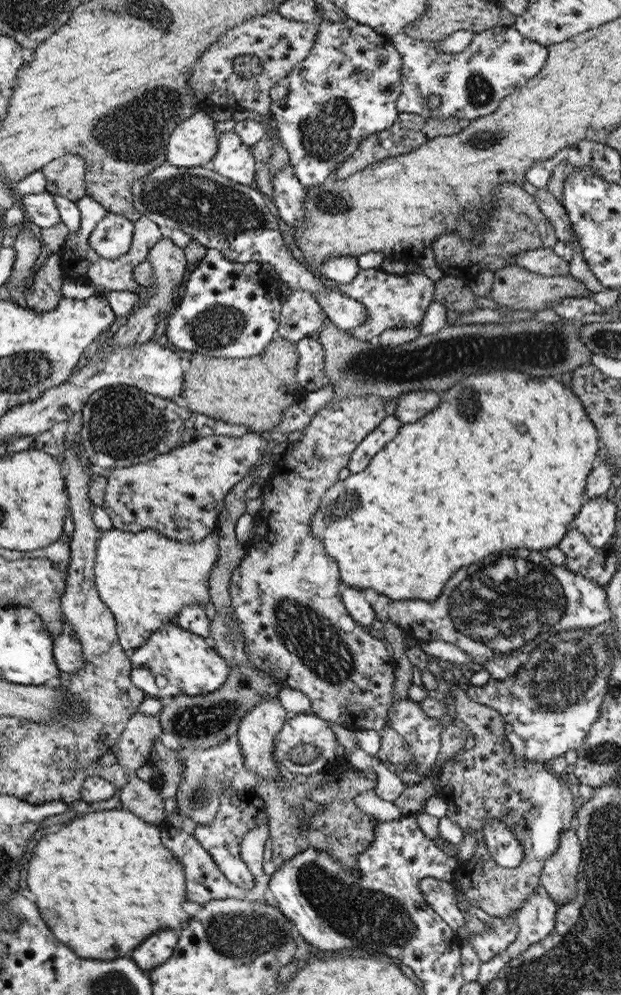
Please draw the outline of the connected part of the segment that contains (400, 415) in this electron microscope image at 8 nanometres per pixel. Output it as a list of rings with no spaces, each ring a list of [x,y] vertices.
[[[430,390],[414,391],[400,396],[394,416],[402,425],[416,422],[431,413],[440,403],[441,393]]]

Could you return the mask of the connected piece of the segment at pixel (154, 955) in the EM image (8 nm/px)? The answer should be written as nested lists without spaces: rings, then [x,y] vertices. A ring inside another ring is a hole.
[[[162,930],[146,938],[134,952],[132,958],[142,970],[152,970],[154,966],[166,962],[172,956],[174,946],[178,944],[178,936],[174,930]]]

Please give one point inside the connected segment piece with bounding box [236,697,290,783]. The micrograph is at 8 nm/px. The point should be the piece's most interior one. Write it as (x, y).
(257, 731)

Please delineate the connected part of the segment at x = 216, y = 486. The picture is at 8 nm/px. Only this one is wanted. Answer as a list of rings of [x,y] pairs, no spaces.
[[[257,432],[244,434],[241,438],[230,436],[206,436],[186,446],[161,454],[152,460],[111,469],[107,477],[104,510],[108,512],[114,528],[137,533],[142,530],[156,530],[172,540],[194,544],[202,542],[216,528],[216,522],[224,511],[224,498],[246,475],[251,466],[259,463],[266,450],[267,440]]]

